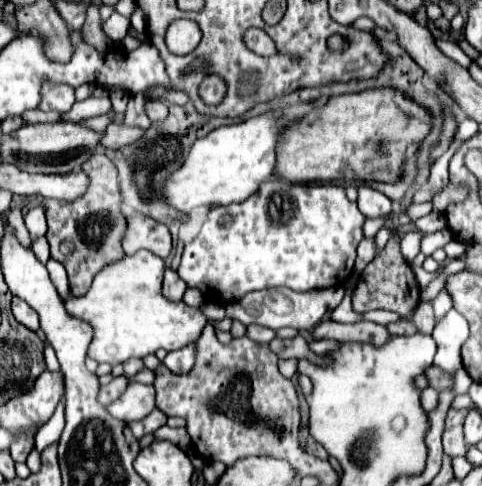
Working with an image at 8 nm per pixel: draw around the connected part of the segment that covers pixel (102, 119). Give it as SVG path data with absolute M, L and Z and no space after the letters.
M114 112L106 114L106 116L96 116L96 118L80 120L80 124L82 124L82 126L88 126L88 128L92 128L92 130L100 130L100 132L102 132L112 120L114 120Z

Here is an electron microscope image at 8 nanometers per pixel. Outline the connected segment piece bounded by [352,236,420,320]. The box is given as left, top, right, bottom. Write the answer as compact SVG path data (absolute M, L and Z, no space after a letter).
M392 236L384 246L384 250L378 252L378 256L360 274L360 280L352 294L352 308L356 312L368 312L378 308L392 310L392 312L398 312L404 320L408 320L414 308L418 306L418 298L420 298L420 288L410 264L400 254L400 238Z

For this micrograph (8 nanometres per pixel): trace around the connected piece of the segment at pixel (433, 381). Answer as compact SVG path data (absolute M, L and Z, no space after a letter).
M430 366L430 368L426 370L426 376L428 376L428 380L430 380L430 386L436 388L436 390L444 390L444 388L452 386L452 376L444 374L442 370L438 370L438 368L434 368L434 366Z

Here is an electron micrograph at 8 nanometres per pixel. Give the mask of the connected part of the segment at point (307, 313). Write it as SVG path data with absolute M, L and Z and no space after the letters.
M334 286L326 290L308 290L308 292L296 292L290 288L266 288L258 292L250 292L248 296L226 304L228 316L238 316L242 324L260 324L272 330L292 326L296 330L312 330L322 318L326 318L328 312L332 312L344 298L344 288Z

